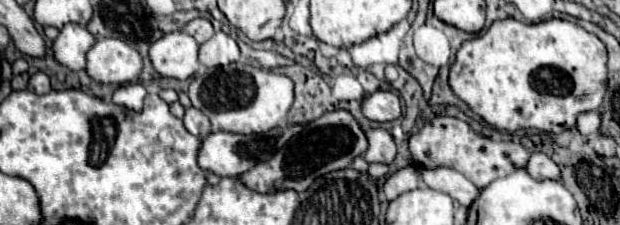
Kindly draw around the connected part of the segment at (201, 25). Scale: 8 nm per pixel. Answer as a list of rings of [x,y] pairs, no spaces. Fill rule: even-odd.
[[[196,18],[196,20],[192,20],[192,22],[186,24],[184,32],[190,34],[198,44],[202,44],[202,42],[206,42],[206,40],[212,38],[214,28],[212,28],[210,20],[206,20],[206,18]]]

